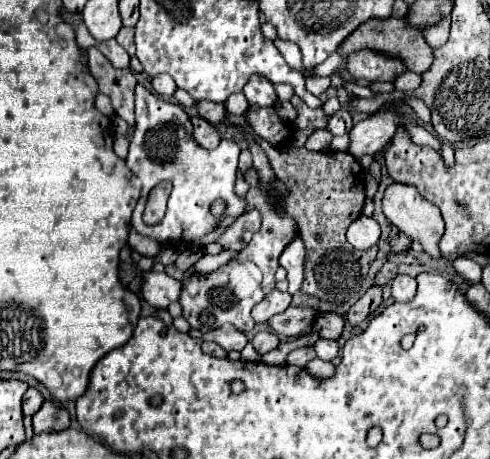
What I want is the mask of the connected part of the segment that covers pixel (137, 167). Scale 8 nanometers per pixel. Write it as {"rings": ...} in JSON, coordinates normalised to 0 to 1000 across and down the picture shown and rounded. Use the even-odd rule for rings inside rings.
{"rings":[[[282,185],[278,190],[278,281],[257,342],[261,364],[290,394],[290,429],[273,455],[269,495],[286,512],[314,521],[322,534],[412,542],[412,534],[404,529],[408,516],[437,503],[457,473],[482,477],[502,460],[502,434],[486,429],[478,416],[486,338],[490,338],[490,320],[473,303],[453,303],[441,325],[404,320],[400,303],[392,298],[388,251],[363,224],[339,220],[327,207],[302,198],[298,190]],[[327,394],[351,399],[343,460],[331,486],[298,490],[290,481],[290,464],[302,438],[302,420]],[[437,434],[457,434],[465,442],[457,473],[429,468],[429,442]]]}

